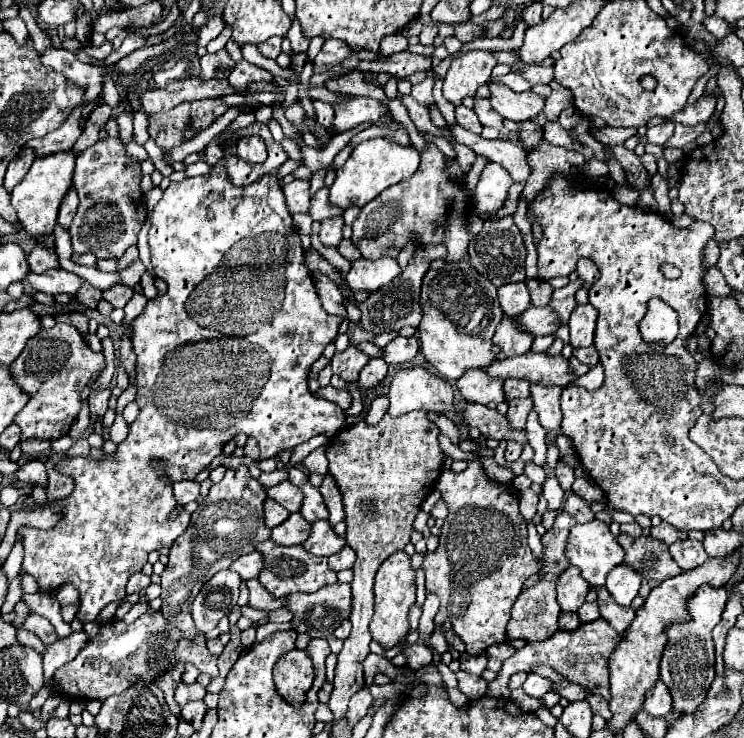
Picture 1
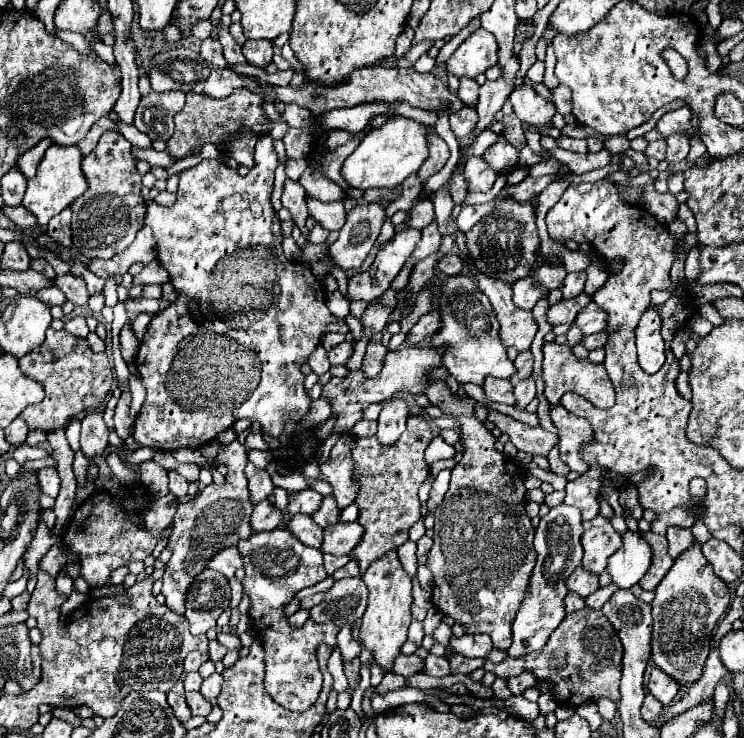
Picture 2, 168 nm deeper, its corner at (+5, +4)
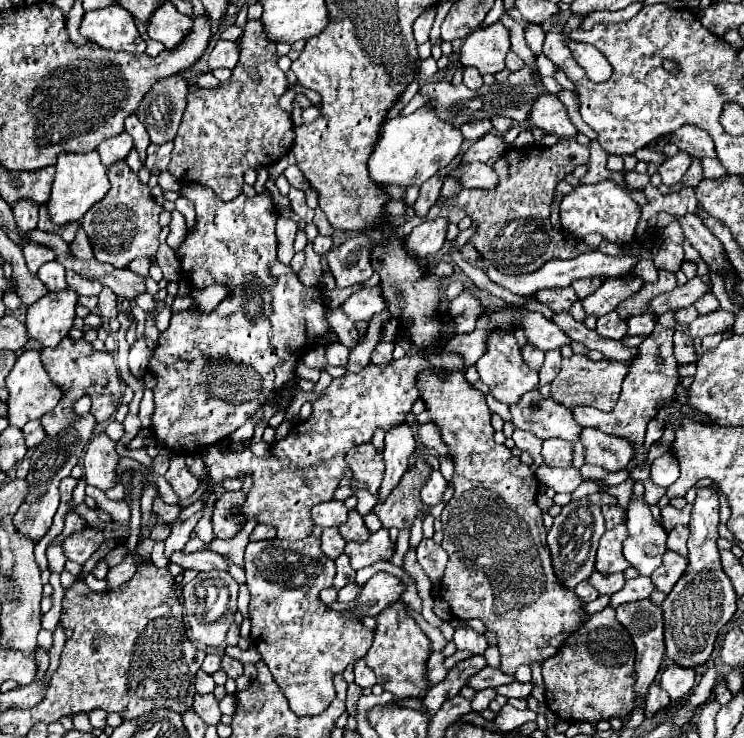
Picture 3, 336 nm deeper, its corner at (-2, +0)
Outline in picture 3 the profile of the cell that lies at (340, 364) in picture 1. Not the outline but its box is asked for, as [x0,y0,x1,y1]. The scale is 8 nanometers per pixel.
[327,343,351,365]

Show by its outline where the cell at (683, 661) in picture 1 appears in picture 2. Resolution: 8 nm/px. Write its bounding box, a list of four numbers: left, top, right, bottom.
[652,541,728,687]

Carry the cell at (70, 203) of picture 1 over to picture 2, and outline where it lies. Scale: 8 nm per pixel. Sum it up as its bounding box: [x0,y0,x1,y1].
[48,209,72,247]

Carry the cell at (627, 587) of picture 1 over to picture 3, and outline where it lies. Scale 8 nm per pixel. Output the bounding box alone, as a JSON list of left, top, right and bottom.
[623,497,667,577]

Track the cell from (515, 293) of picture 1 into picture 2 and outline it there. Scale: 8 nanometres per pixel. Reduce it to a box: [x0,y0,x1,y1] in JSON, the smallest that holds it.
[512,277,548,311]

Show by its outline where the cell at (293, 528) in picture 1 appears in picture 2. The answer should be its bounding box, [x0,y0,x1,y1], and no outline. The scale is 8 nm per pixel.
[286,515,324,549]

